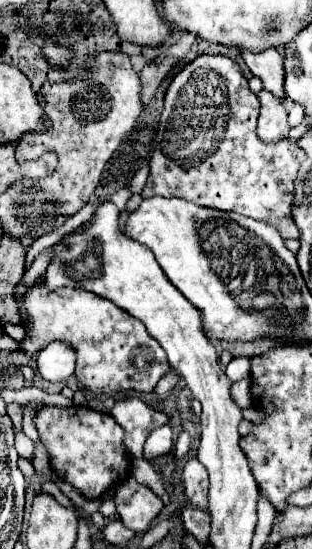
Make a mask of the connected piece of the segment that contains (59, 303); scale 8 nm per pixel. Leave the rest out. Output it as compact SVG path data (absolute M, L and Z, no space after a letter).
M31 286L17 302L17 306L25 312L25 320L21 322L25 328L25 338L19 342L19 352L23 356L31 358L51 340L71 346L77 356L75 376L79 384L91 390L95 396L131 388L151 392L171 370L165 350L159 346L159 342L153 342L143 322L129 316L111 300L79 288L61 288L53 292L45 292L41 288L45 286Z

